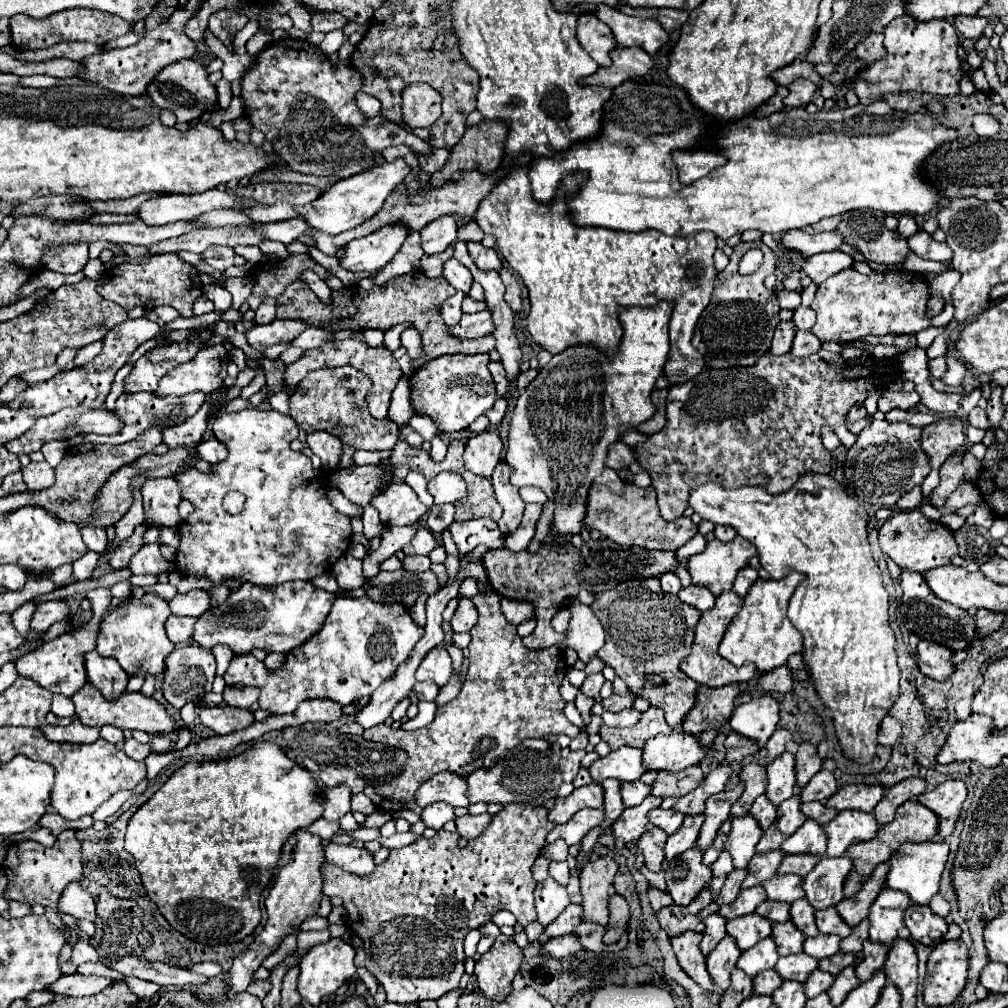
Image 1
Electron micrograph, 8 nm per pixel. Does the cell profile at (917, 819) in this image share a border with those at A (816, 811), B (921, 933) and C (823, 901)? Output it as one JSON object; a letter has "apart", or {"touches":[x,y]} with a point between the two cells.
{"A":"apart","B":"apart","C":{"touches":[848,874]}}

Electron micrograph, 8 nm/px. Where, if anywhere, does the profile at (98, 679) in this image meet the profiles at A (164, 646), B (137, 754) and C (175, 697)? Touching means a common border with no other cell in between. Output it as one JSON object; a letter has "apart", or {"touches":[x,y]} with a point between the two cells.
{"A":{"touches":[114,659]},"B":"apart","C":"apart"}

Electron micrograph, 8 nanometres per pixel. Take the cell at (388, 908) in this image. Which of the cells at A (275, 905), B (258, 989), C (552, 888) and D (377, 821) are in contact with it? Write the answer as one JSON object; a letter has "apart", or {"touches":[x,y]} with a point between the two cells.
{"A":{"touches":[322,878]},"B":"apart","C":{"touches":[534,901]},"D":"apart"}

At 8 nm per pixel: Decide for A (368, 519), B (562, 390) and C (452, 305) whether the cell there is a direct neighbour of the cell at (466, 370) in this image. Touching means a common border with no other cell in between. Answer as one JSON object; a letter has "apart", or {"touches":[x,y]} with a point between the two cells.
{"A":"apart","B":"apart","C":"apart"}

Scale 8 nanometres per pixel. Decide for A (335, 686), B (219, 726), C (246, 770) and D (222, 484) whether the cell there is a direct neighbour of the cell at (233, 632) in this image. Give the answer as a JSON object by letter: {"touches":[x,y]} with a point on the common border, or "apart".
{"A":{"touches":[317,631]},"B":"apart","C":"apart","D":{"touches":[277,585]}}

